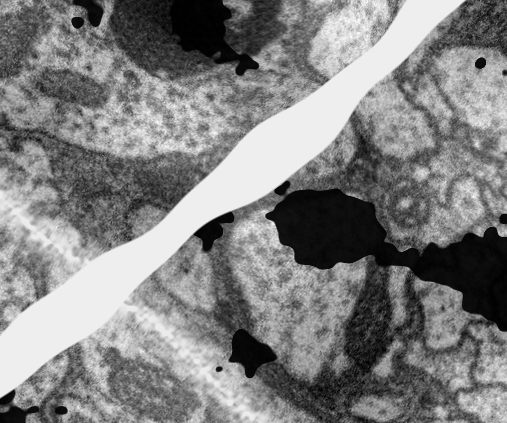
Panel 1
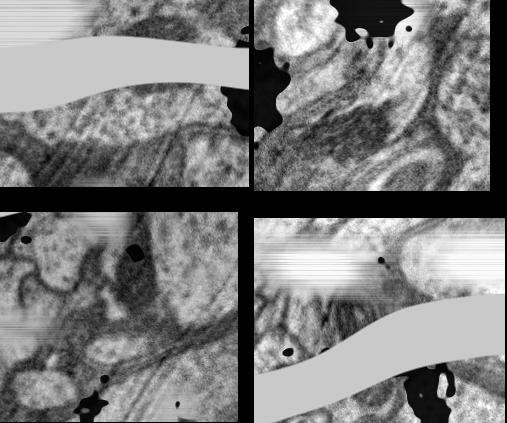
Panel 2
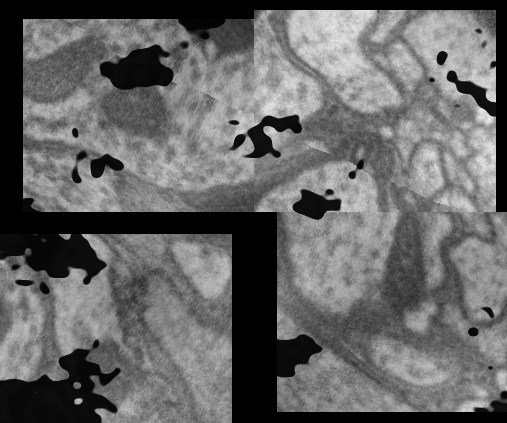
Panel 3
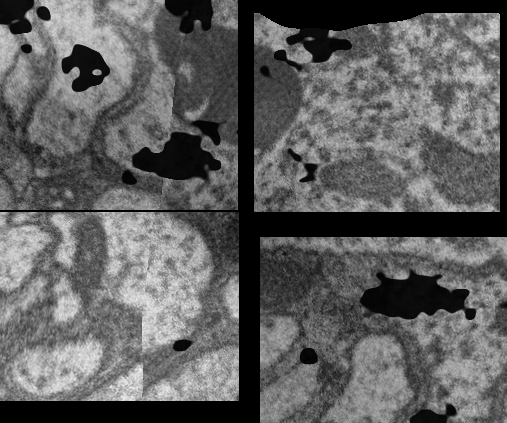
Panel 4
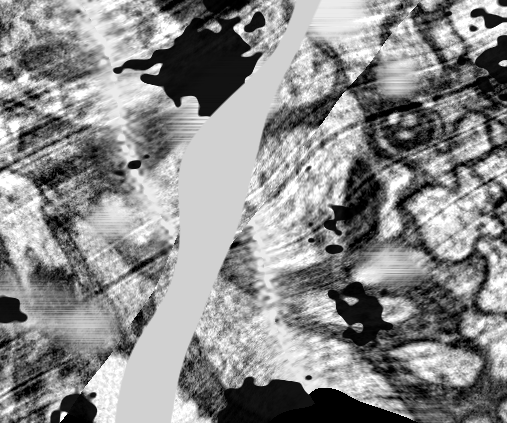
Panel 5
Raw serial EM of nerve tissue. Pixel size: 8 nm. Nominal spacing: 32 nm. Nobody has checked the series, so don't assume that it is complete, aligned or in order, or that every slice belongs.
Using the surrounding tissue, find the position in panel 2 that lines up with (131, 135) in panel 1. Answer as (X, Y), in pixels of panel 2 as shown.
(109, 127)

